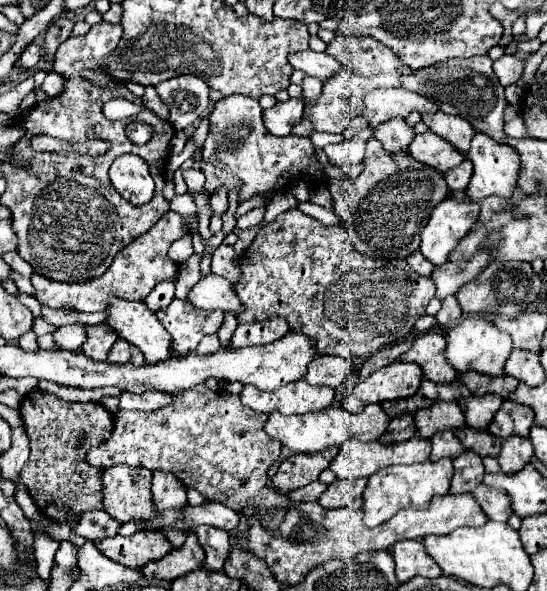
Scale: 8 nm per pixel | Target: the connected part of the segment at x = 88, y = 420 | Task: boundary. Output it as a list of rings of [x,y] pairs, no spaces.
[[[23,398],[21,402],[21,418],[25,432],[31,440],[31,454],[21,470],[21,482],[25,484],[25,490],[35,500],[37,508],[49,522],[61,522],[69,524],[71,534],[75,534],[75,528],[79,524],[79,518],[85,512],[91,510],[103,510],[103,468],[91,466],[87,462],[89,448],[95,448],[97,444],[103,444],[113,428],[115,420],[113,414],[99,402],[63,402],[61,398]]]

